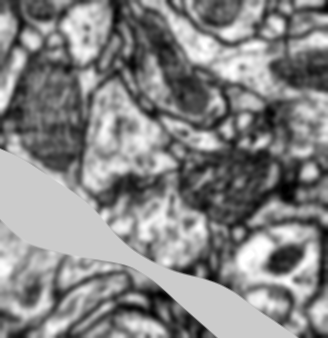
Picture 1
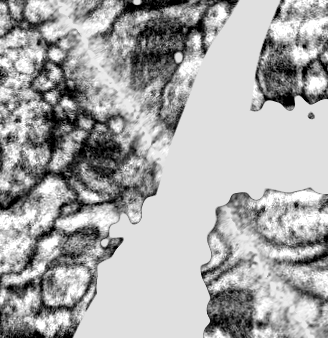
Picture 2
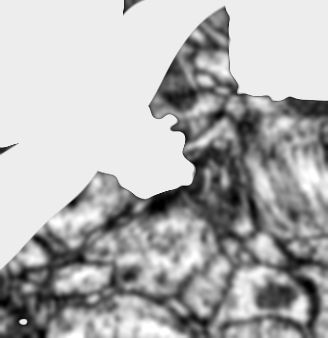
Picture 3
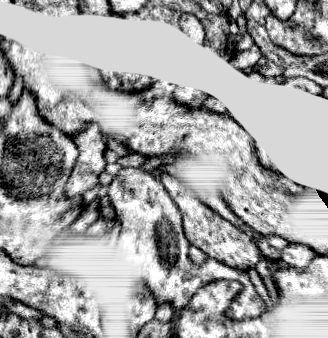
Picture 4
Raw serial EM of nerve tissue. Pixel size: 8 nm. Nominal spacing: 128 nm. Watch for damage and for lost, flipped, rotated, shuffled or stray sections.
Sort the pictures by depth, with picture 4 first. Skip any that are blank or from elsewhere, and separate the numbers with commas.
4, 2, 3, 1

